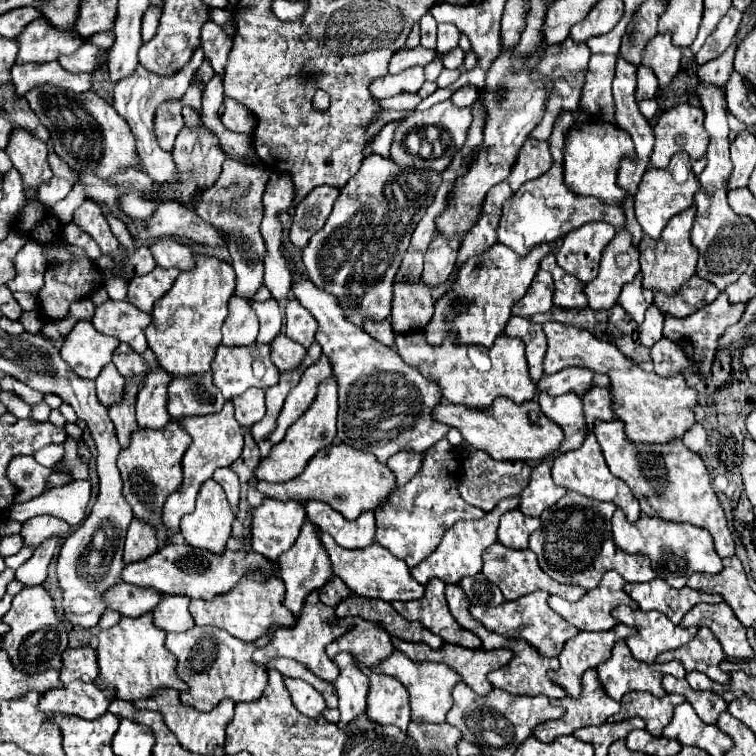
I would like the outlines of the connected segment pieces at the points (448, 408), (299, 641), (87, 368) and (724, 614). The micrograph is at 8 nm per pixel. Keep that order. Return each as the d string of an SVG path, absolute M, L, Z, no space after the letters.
M499 397L487 409L475 409L475 407L453 405L453 403L439 403L433 409L433 419L439 423L445 423L449 427L459 429L459 433L463 435L467 445L489 453L493 459L541 461L545 457L551 457L563 441L561 427L555 425L553 421L549 421L541 413L537 399L529 399L527 403L517 405L515 401L511 401L507 397Z
M315 589L307 599L305 599L305 605L303 605L303 611L301 611L301 617L297 621L295 627L291 629L277 629L273 633L273 639L255 651L253 659L261 665L265 665L271 657L291 657L299 663L305 663L317 677L325 679L325 681L333 681L337 675L339 675L339 669L337 665L325 655L325 647L335 641L339 635L347 633L349 627L347 625L337 625L337 615L335 615L335 609L333 607L327 607L321 603L319 599L319 589Z
M79 321L69 335L63 337L63 359L83 379L95 379L99 371L111 363L111 355L119 345L99 331L89 321Z
M699 603L681 619L679 625L709 627L729 659L753 659L753 649L747 641L745 627L739 623L739 619L735 619L735 613L727 603Z

